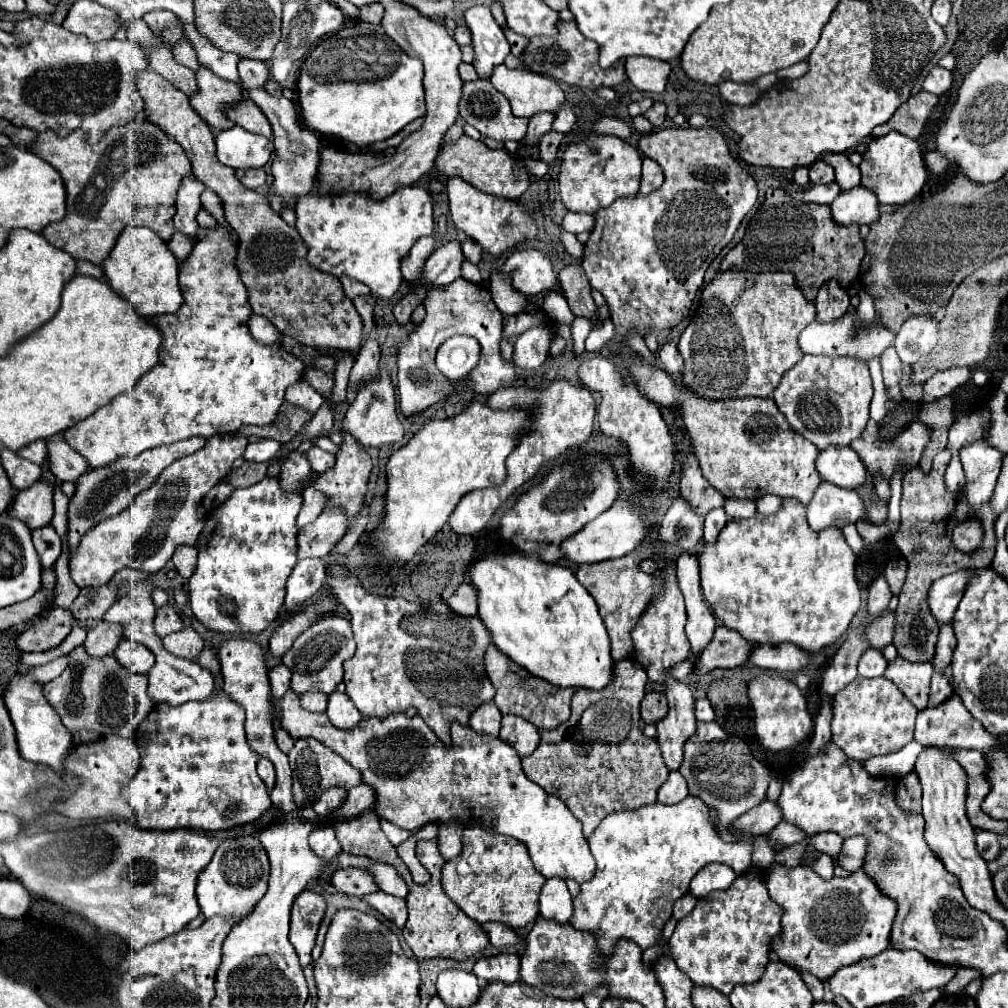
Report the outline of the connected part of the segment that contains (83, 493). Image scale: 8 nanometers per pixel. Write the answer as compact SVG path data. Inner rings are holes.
M192 437L192 439L184 439L172 445L162 445L150 451L144 451L138 457L120 457L116 463L102 467L102 469L90 469L76 485L76 493L70 499L70 507L68 507L68 543L70 543L70 553L72 549L76 549L80 537L92 529L94 525L98 525L100 521L104 521L110 515L120 513L122 509L128 507L128 503L132 501L134 495L138 495L142 489L150 487L158 475L176 459L186 457L196 453L198 449L202 449L208 441L204 437Z

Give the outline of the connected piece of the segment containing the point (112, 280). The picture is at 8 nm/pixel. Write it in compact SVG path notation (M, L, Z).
M128 227L118 237L102 269L110 287L124 297L140 317L176 313L182 305L182 293L178 287L178 261L168 251L166 241L162 241L148 227Z

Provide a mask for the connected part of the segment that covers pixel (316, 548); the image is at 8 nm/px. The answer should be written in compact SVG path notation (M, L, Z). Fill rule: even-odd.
M342 507L324 509L320 517L298 533L298 557L324 559L348 529L348 515Z

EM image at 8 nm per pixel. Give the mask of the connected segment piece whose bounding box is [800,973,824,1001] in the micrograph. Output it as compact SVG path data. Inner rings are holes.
M800 973L800 975L802 975L802 979L806 981L808 989L812 991L814 999L816 999L816 1001L820 1001L820 999L824 997L824 981L822 981L822 979L818 979L818 977L814 977L814 975L810 975L810 973Z

